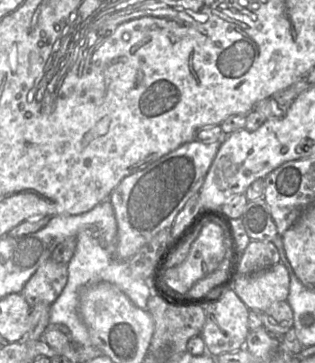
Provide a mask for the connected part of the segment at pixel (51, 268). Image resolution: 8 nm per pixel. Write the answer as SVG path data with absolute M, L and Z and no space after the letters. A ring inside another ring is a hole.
M47 259L30 277L21 291L29 305L44 302L51 305L68 281L67 264Z

